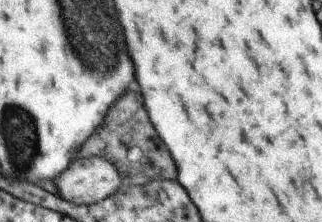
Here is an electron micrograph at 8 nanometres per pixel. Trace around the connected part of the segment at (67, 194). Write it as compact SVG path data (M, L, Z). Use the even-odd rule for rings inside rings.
M90 157L71 162L54 184L62 199L78 205L95 205L116 194L123 185L122 172L110 160Z

